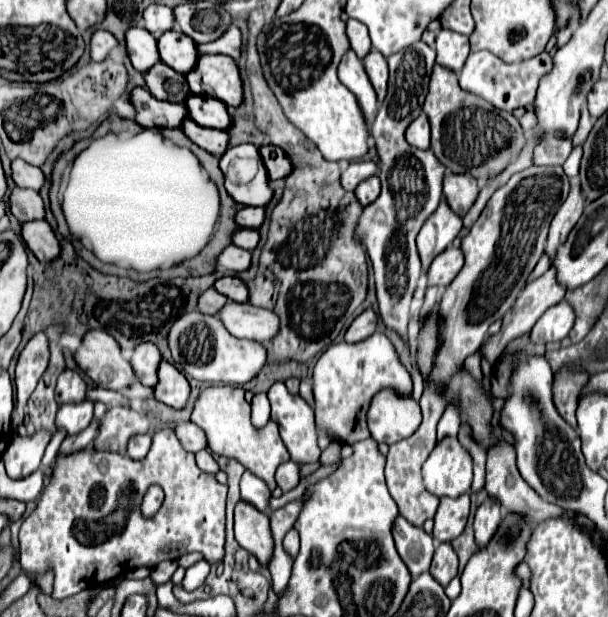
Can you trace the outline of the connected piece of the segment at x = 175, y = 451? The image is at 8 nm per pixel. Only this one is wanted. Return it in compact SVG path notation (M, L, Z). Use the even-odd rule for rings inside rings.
M162 428L162 430L156 430L152 434L152 448L150 452L142 458L142 460L132 460L130 456L122 456L118 452L110 452L110 450L94 450L94 448L86 448L86 450L78 450L74 454L68 454L68 456L56 456L54 460L54 468L52 468L52 476L50 476L50 484L44 486L42 494L38 496L36 500L36 508L32 514L28 514L22 522L22 528L20 528L20 564L22 564L22 570L24 572L30 572L32 576L38 576L38 574L44 574L48 570L54 572L54 586L52 586L52 598L56 600L64 600L64 598L70 598L74 594L78 594L80 590L84 588L96 588L96 586L102 586L102 584L108 584L112 582L114 578L118 578L122 572L130 572L130 570L136 570L138 566L146 566L146 568L156 568L160 562L164 560L178 560L180 556L188 554L188 552L202 552L204 558L214 564L214 562L220 562L224 558L224 508L226 508L226 486L218 484L214 480L214 474L206 474L202 472L198 466L196 466L196 460L194 460L194 454L186 452L178 440L174 440L174 430L172 428ZM152 484L160 484L166 498L164 498L164 504L160 506L160 510L150 516L150 518L144 518L142 512L140 512L140 504L142 504L142 496L146 494L148 486Z

